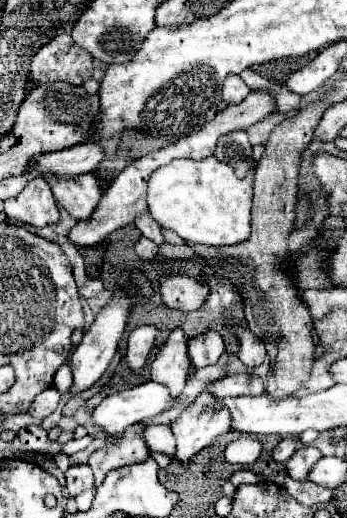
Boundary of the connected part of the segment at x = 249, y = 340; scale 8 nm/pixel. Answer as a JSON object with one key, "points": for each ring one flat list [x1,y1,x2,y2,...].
{"points":[[240,326,230,328,238,338,240,338,240,350,238,350,238,358,248,366,248,368,258,368,264,358,266,358,266,350,264,344,260,342,260,338,256,338,250,330,244,330]]}

